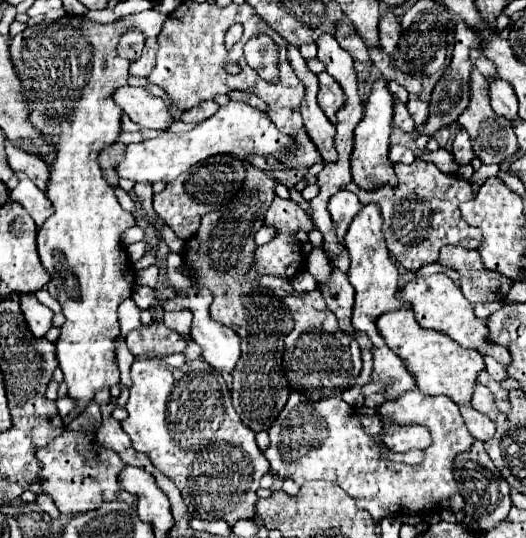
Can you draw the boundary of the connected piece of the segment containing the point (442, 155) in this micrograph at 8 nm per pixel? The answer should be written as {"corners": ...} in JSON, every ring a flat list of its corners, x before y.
{"corners":[[439,148,435,152,429,152,429,154,421,156,421,160,435,164,443,174,457,174,457,170,459,170,459,166,455,164,451,152,447,152,445,148]]}

